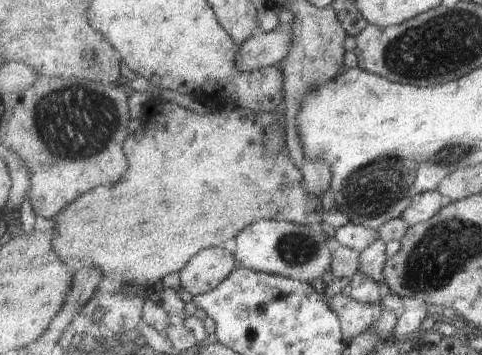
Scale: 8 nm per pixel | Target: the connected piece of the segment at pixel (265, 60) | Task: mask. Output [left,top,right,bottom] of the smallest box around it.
[236,25,292,73]

